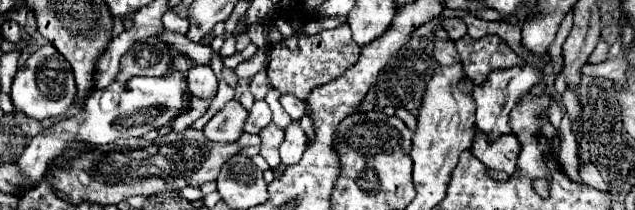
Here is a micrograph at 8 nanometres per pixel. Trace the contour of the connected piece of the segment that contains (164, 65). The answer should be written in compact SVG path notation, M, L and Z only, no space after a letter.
M157 37L137 41L121 59L117 81L127 81L135 75L163 75L169 69L171 51Z

